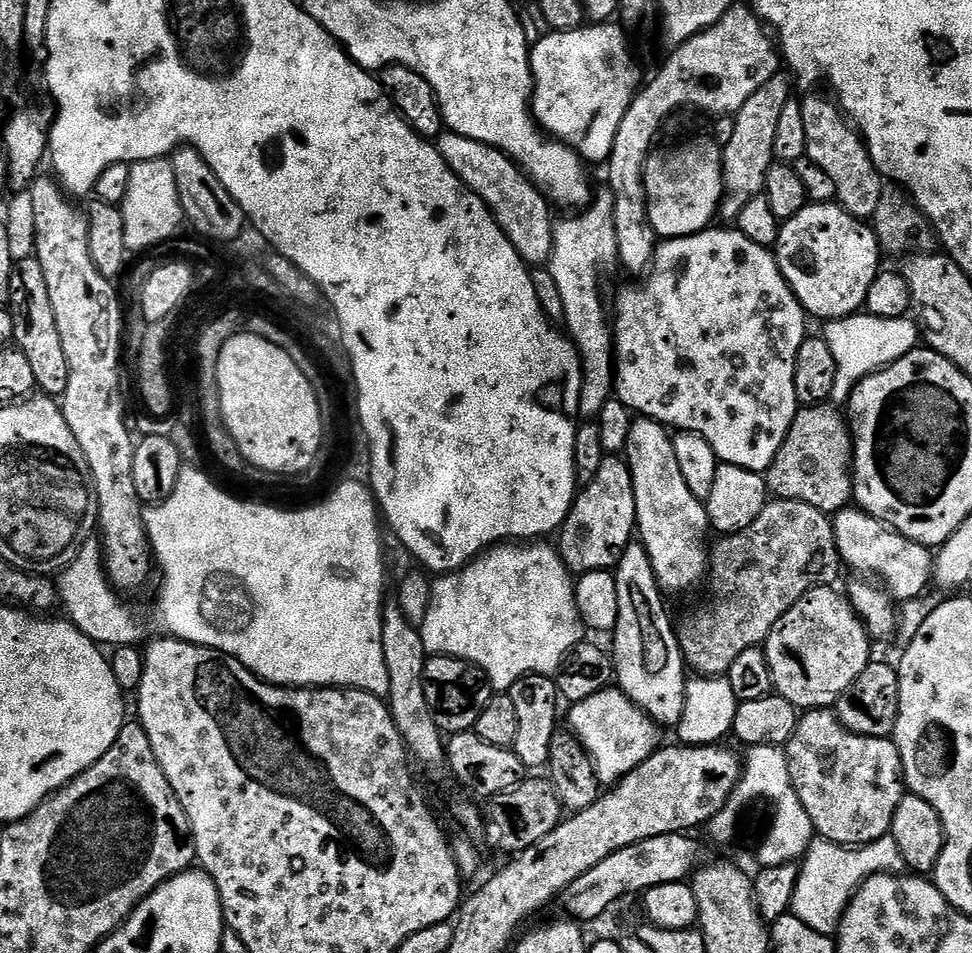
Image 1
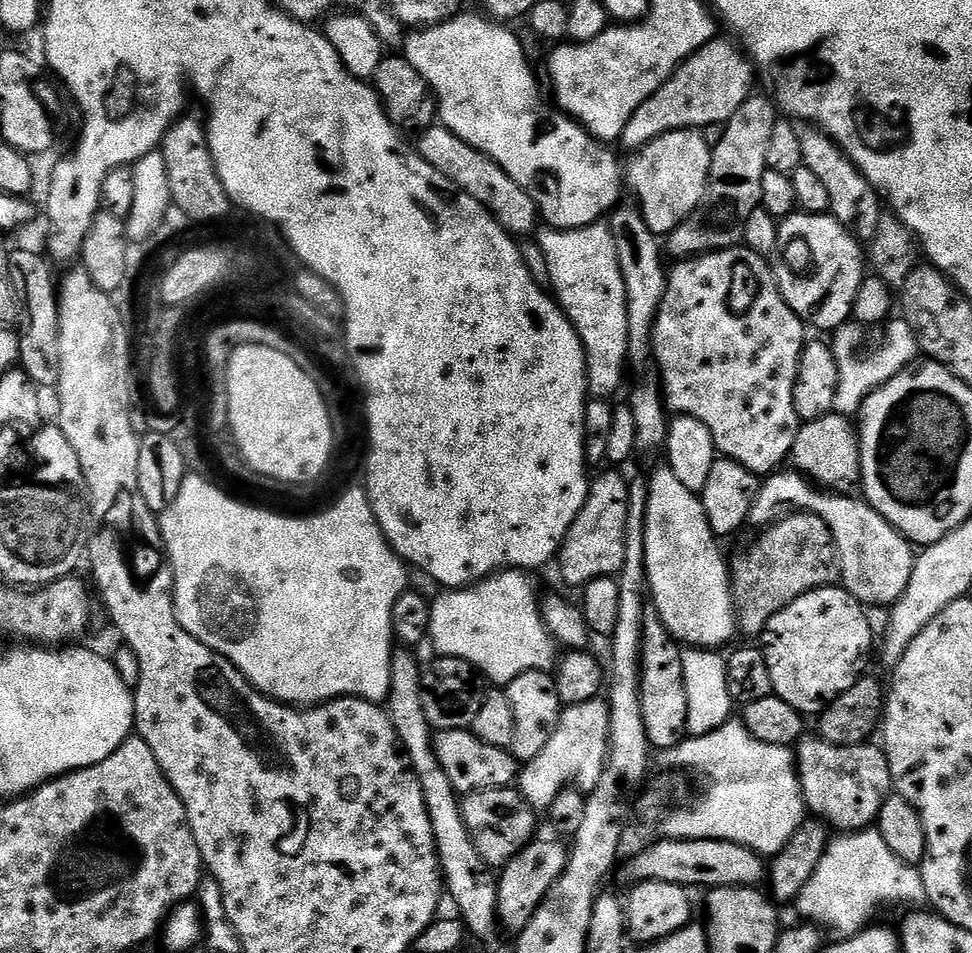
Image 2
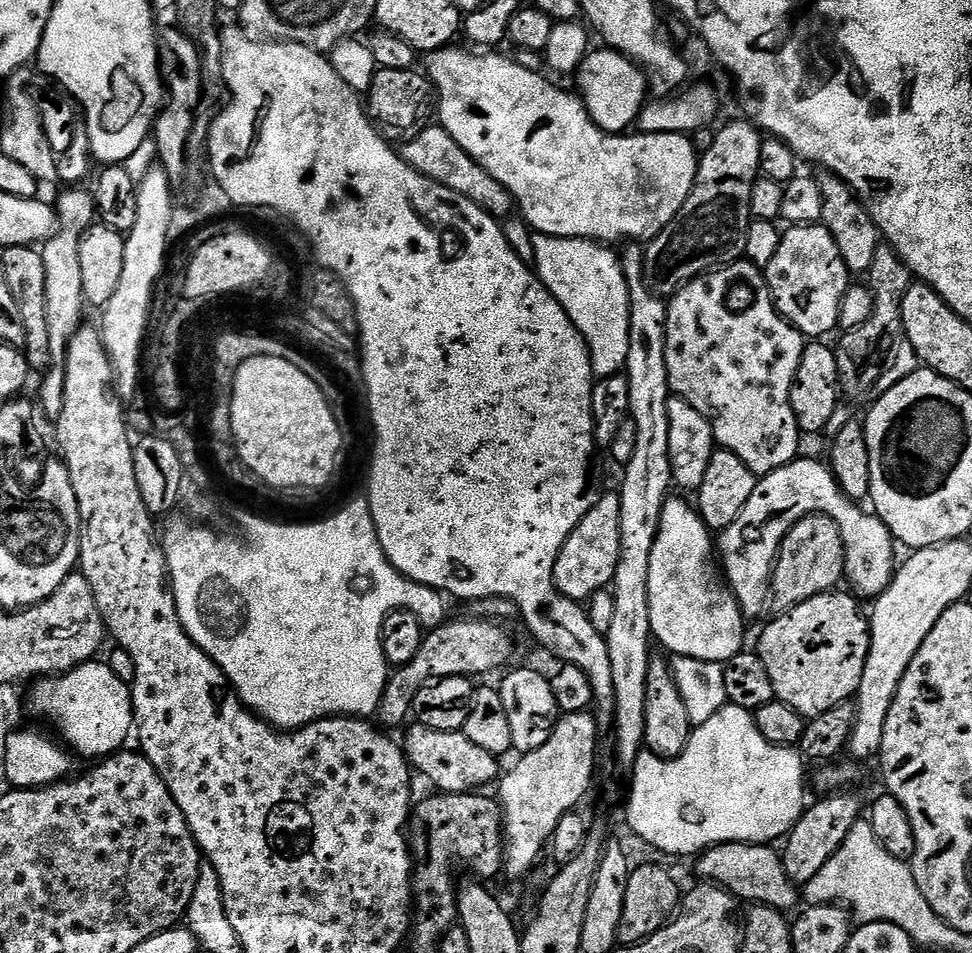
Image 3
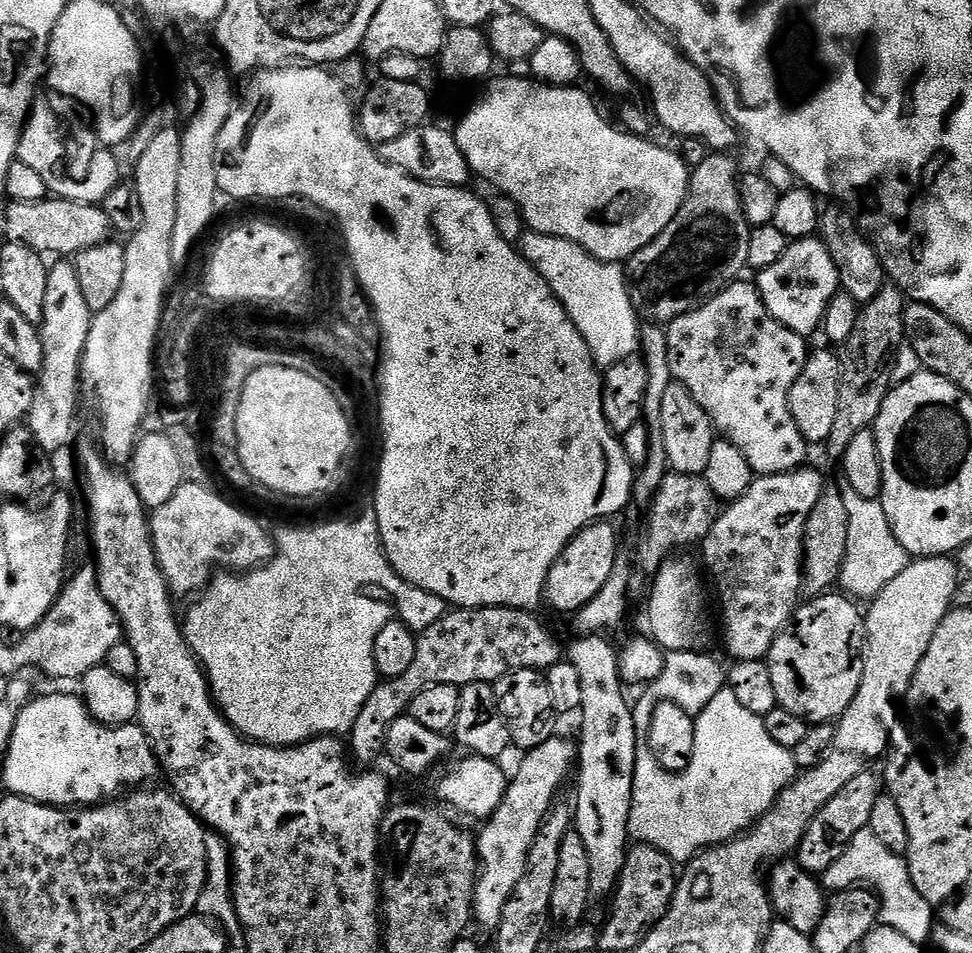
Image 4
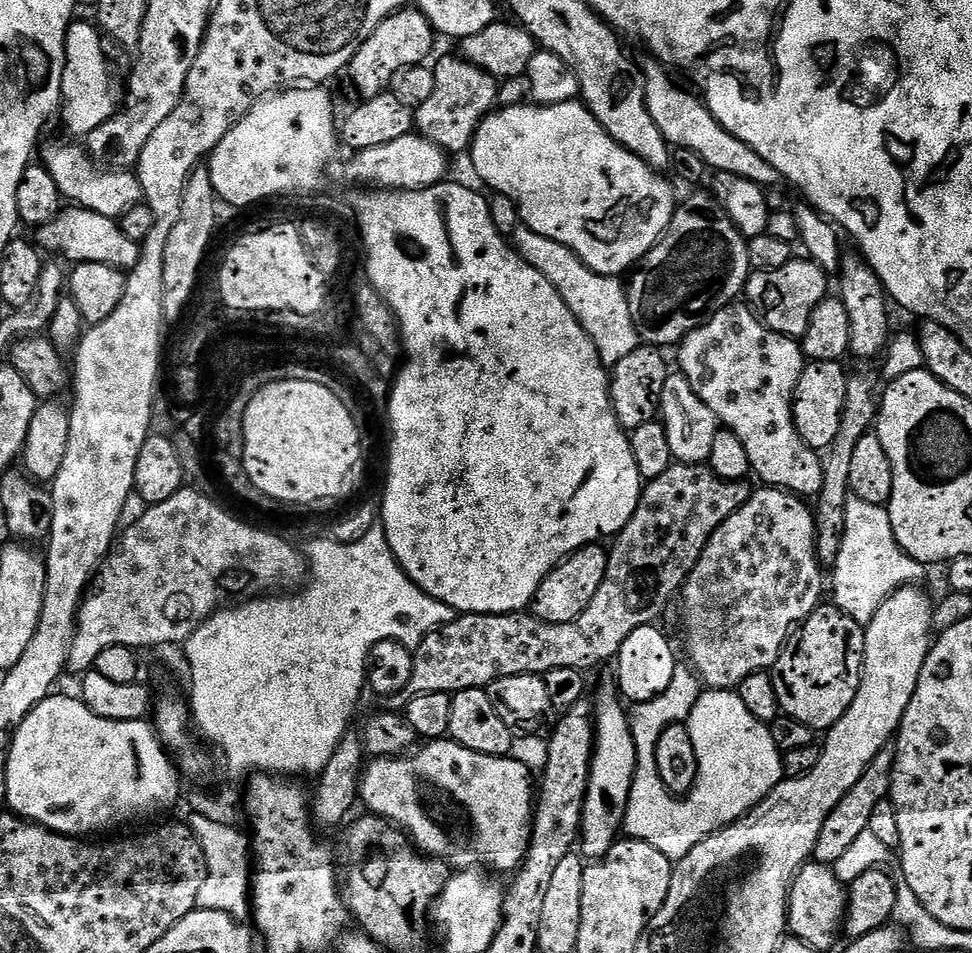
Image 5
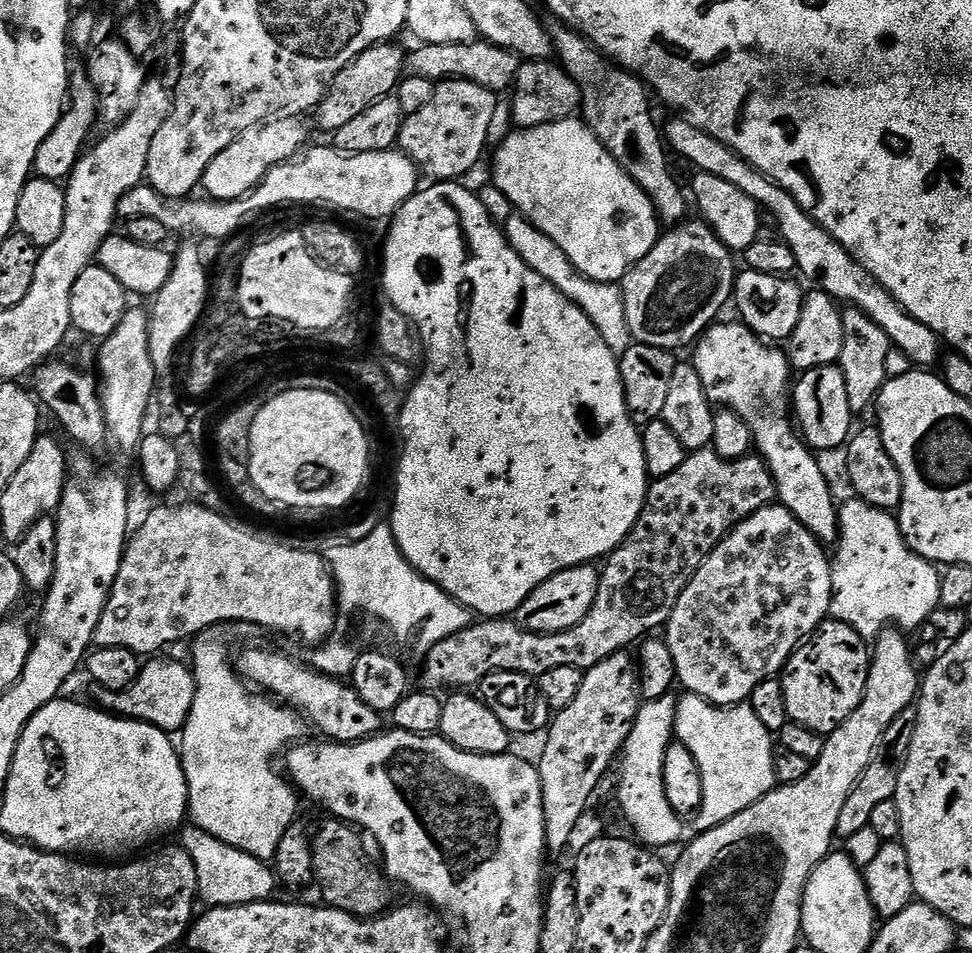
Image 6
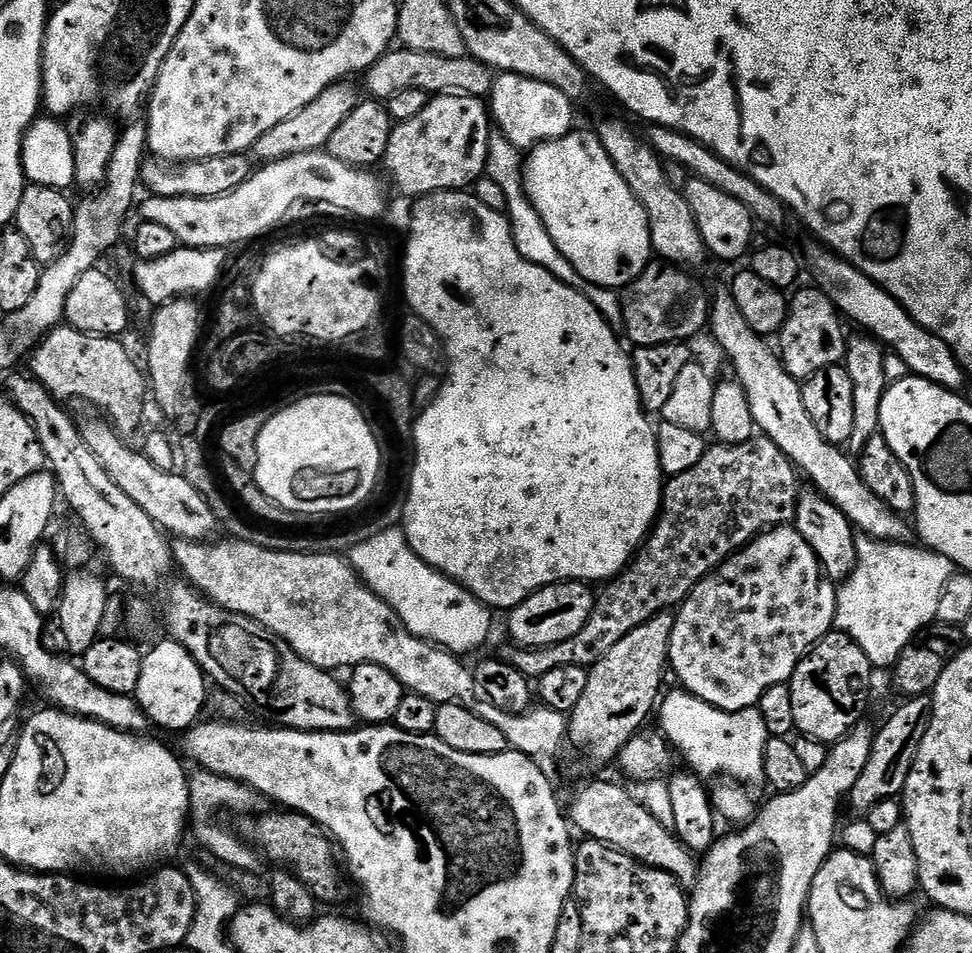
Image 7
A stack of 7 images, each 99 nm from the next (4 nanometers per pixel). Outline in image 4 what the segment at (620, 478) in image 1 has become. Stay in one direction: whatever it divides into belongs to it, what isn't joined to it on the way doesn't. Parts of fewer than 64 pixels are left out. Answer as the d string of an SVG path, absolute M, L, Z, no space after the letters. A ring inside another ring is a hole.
M615 523L588 524L564 547L562 554L558 554L544 584L546 604L560 612L581 612L594 598L594 594L598 594L598 590L610 582L613 570L618 567L616 551L620 548L620 540L616 537L616 528L612 524Z

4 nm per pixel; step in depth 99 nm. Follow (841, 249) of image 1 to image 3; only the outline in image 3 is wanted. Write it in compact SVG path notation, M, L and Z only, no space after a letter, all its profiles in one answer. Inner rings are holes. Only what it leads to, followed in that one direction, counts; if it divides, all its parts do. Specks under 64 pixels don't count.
M823 223L789 227L780 237L778 254L770 258L766 275L776 309L805 338L824 338L827 332L837 331L842 298L850 287L850 273Z

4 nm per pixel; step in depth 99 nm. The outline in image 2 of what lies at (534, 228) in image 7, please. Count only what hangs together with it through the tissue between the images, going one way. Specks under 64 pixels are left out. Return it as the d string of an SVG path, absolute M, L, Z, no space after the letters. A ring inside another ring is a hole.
M597 222L587 224L585 228L553 228L544 226L535 233L535 243L542 246L542 254L546 254L546 266L550 270L550 278L547 283L554 293L554 299L560 305L560 309L568 315L568 320L574 326L574 330L582 338L582 346L586 354L586 366L588 367L588 390L596 398L612 398L615 392L624 384L624 367L629 367L628 358L628 303L626 302L626 282L622 282L622 270L618 266L618 250L614 246L614 234L607 223Z

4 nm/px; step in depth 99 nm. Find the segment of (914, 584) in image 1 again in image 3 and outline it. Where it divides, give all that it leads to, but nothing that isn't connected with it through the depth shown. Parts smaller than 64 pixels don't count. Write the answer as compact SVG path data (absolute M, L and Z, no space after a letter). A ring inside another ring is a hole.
M797 458L786 466L759 477L750 502L746 502L746 510L742 510L742 514L738 514L738 522L730 522L727 530L719 533L718 536L718 560L722 565L726 584L736 595L736 601L740 603L740 609L744 611L745 617L752 618L752 616L762 615L764 607L770 604L774 554L780 551L780 544L786 538L788 531L804 516L823 514L838 522L838 530L842 530L842 542L844 543L846 580L847 583L852 583L851 591L860 598L865 598L864 596L875 598L882 595L892 584L894 573L898 567L897 545L892 539L891 530L882 523L879 516L871 511L863 512L860 508L863 507L857 501L851 500L840 488L840 483L832 475L831 467L827 463L819 464L816 460Z

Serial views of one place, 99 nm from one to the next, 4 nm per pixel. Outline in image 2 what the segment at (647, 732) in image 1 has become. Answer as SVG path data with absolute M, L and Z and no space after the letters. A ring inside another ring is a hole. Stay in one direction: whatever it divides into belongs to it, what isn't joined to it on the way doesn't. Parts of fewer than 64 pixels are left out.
M597 698L590 702L567 705L560 721L538 758L527 761L518 776L518 790L537 810L551 809L554 798L564 788L575 785L581 792L591 793L602 778L608 760L608 701Z

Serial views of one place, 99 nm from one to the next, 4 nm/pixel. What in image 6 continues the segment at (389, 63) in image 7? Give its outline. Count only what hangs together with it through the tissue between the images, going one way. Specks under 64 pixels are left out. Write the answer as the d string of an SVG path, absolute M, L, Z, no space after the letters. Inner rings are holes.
M477 38L470 44L462 42L420 44L410 52L406 60L407 67L413 76L421 76L433 82L439 82L445 78L469 80L480 86L486 86L491 92L497 94L503 93L503 88L513 87L521 63L522 57L516 52L489 44L483 38Z

